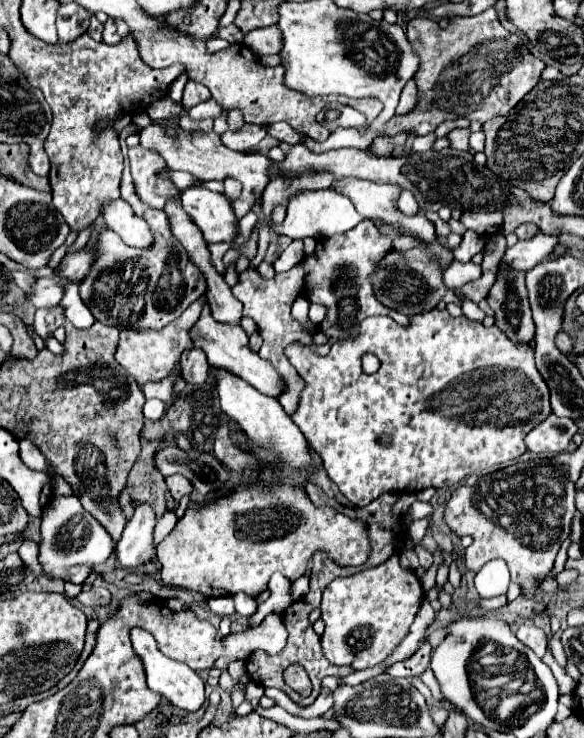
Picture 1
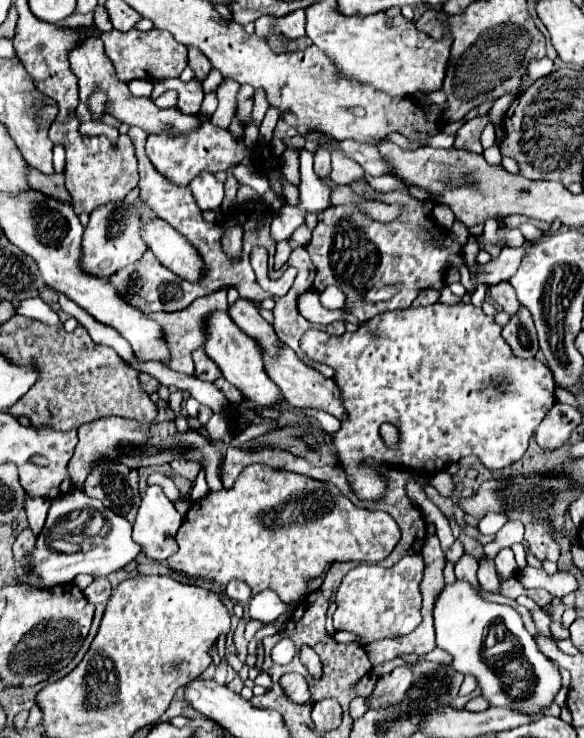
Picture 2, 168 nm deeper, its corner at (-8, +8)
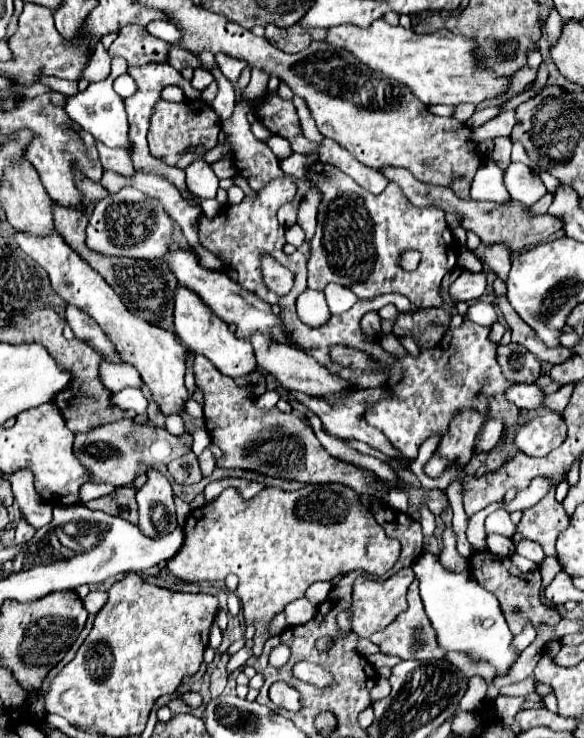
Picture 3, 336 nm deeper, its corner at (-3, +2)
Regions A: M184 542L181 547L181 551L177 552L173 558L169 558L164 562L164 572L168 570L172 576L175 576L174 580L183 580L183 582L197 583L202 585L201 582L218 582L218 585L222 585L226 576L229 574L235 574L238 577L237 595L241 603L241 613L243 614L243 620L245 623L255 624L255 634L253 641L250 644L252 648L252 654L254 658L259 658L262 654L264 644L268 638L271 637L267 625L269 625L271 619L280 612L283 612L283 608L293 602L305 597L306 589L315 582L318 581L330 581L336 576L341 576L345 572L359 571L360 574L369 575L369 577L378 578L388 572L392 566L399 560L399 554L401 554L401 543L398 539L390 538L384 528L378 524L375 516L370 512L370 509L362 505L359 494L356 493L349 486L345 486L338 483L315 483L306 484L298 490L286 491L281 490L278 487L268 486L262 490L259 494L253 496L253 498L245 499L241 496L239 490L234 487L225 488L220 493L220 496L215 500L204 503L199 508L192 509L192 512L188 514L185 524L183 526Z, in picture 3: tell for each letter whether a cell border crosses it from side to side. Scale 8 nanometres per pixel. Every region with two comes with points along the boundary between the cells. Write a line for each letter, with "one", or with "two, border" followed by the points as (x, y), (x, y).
A: one

